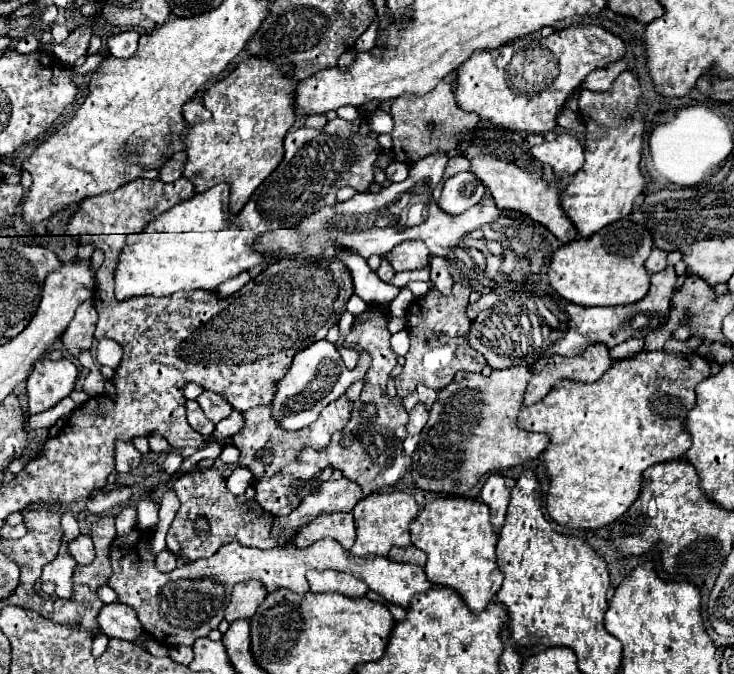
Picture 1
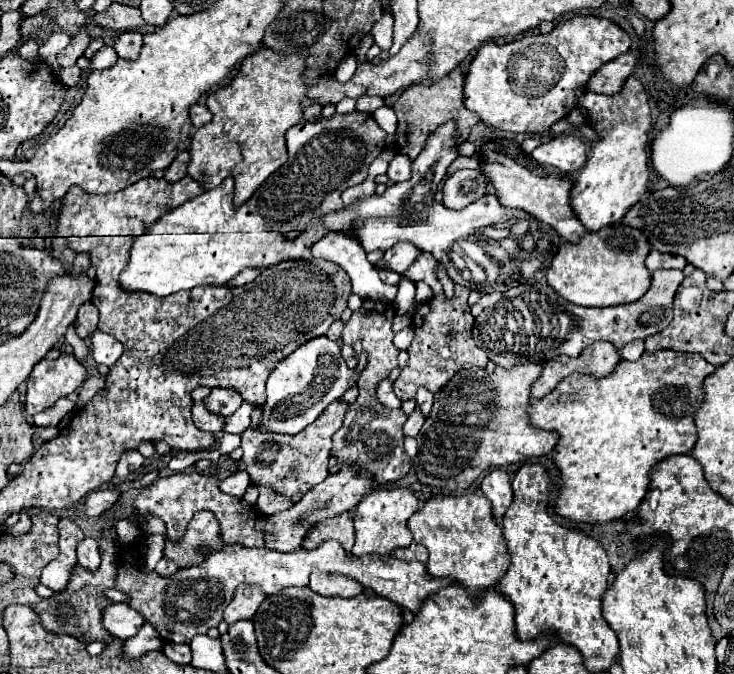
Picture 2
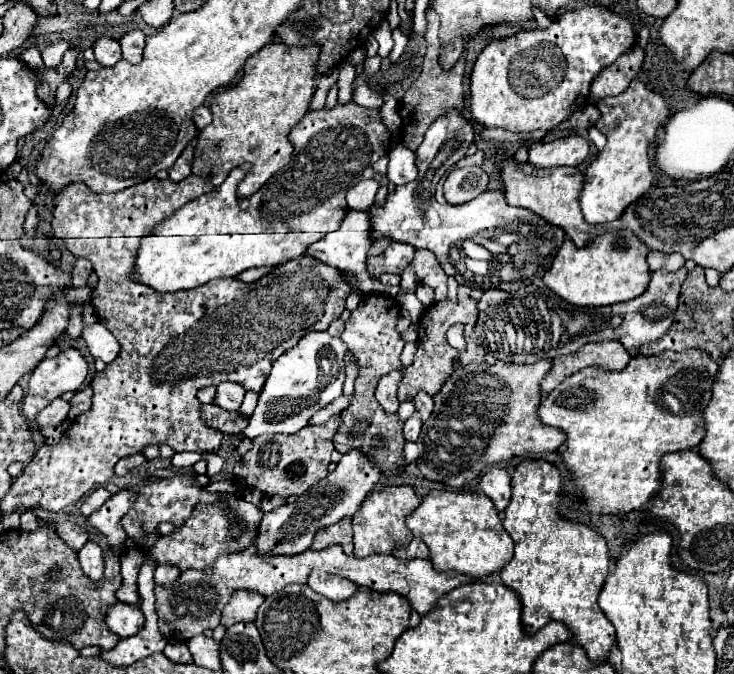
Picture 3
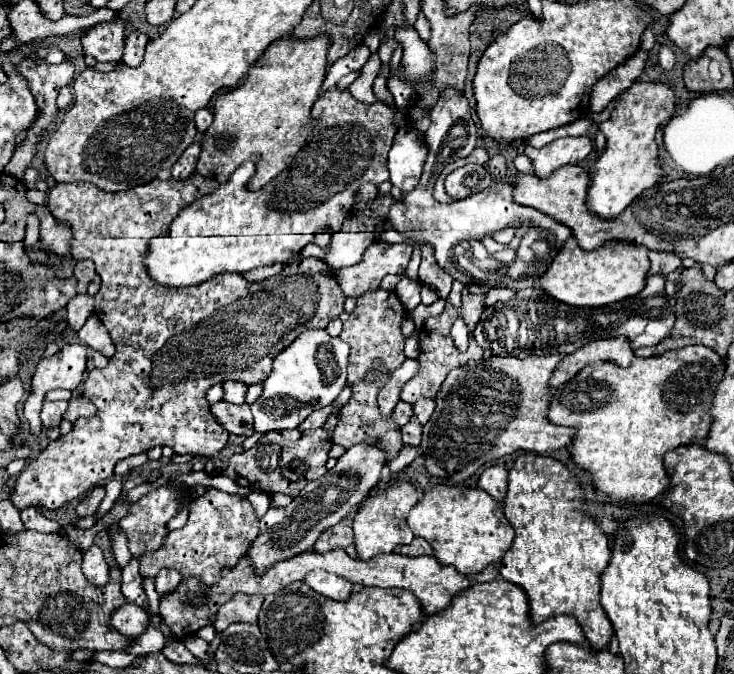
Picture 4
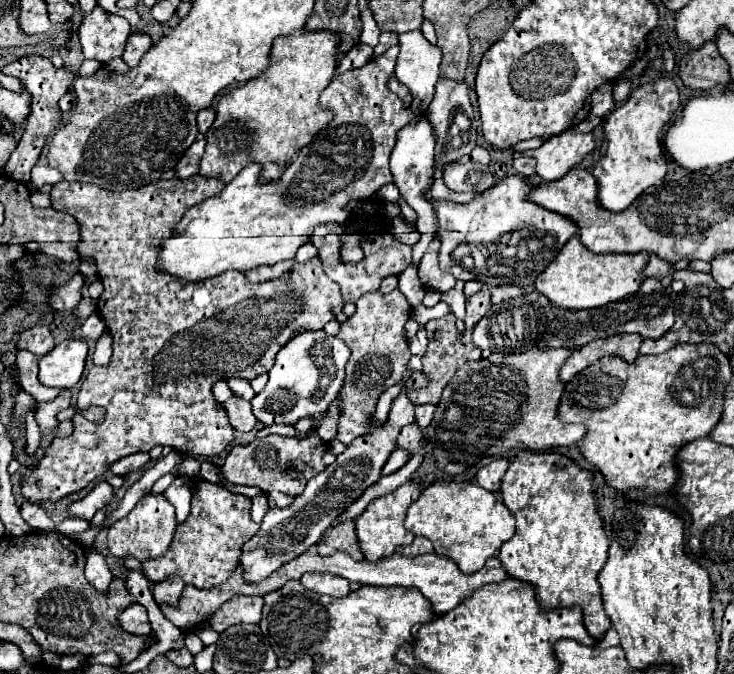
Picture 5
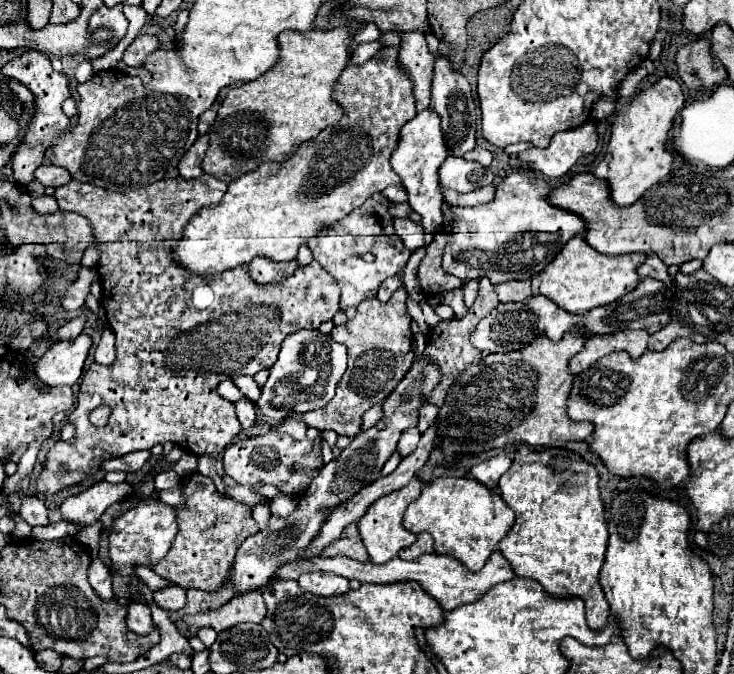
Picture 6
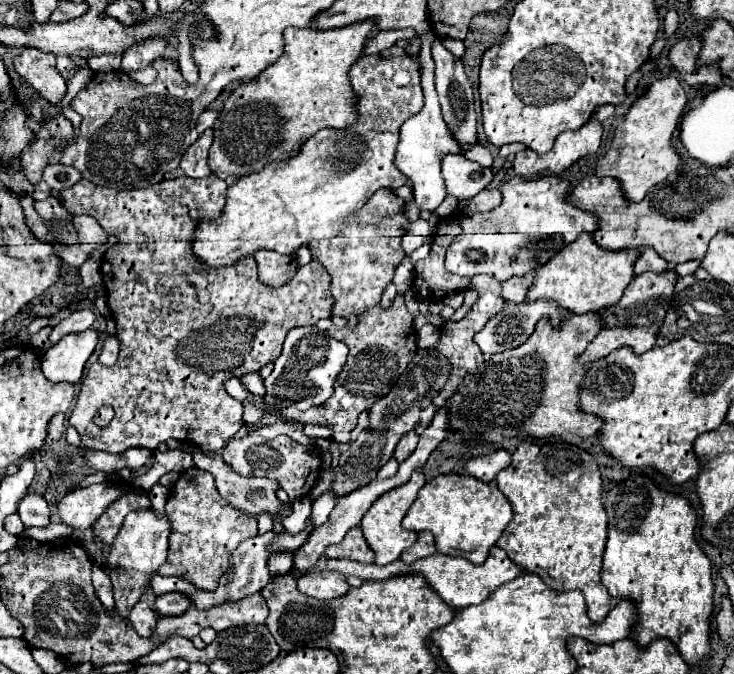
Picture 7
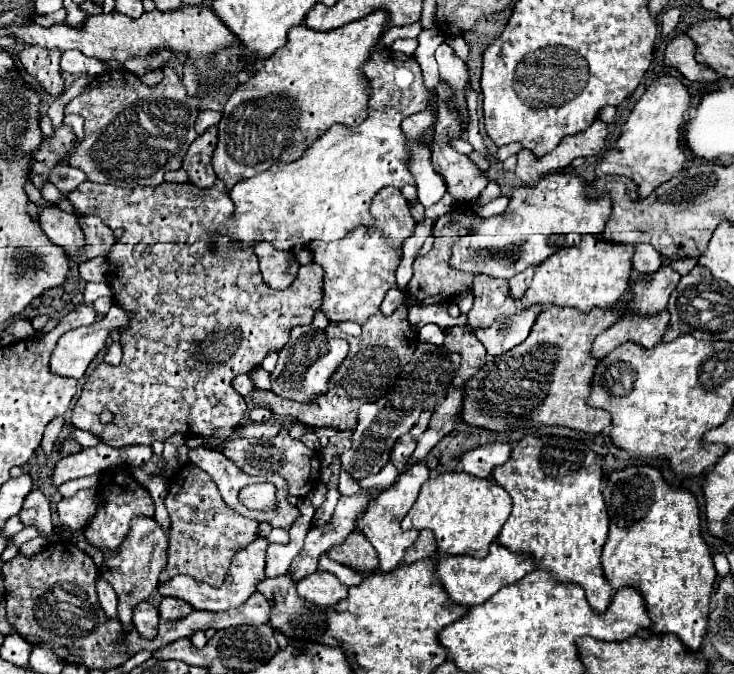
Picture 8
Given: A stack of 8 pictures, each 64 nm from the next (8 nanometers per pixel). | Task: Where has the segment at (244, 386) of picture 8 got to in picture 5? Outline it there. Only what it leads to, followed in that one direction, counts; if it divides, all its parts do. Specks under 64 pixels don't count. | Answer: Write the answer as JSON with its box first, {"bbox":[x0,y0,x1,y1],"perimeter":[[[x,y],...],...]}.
{"bbox":[212,380,234,402],"perimeter":[[[218,380],[218,382],[214,384],[212,392],[214,392],[216,400],[220,400],[220,402],[228,402],[230,398],[234,398],[234,392],[228,388],[228,382],[226,382],[226,380]]]}

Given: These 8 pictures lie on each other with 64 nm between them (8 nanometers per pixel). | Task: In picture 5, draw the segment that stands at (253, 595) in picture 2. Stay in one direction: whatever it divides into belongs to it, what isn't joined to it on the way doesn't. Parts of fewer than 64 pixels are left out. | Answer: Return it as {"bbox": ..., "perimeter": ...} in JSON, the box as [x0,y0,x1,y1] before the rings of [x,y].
{"bbox":[206,596,262,632],"perimeter":[[[234,596],[220,610],[216,610],[214,616],[208,616],[206,624],[212,626],[216,632],[224,632],[228,626],[234,624],[260,622],[262,606],[262,596]]]}

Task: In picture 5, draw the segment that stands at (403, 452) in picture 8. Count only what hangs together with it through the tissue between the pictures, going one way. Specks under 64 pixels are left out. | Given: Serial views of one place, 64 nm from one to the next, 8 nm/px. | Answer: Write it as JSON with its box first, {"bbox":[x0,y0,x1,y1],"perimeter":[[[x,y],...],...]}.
{"bbox":[398,424,422,454],"perimeter":[[[408,424],[402,428],[402,432],[398,436],[398,446],[412,454],[412,452],[418,452],[420,440],[422,440],[422,430],[416,428],[416,424]]]}

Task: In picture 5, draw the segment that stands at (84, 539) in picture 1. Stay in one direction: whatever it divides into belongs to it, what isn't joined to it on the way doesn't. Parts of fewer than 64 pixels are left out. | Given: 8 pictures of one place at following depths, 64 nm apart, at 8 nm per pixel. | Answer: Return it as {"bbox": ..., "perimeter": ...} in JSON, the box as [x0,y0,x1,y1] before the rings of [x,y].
{"bbox":[86,550,112,594],"perimeter":[[[96,550],[88,552],[88,564],[86,564],[86,580],[102,594],[108,592],[108,586],[112,582],[112,572],[108,570],[104,556]]]}

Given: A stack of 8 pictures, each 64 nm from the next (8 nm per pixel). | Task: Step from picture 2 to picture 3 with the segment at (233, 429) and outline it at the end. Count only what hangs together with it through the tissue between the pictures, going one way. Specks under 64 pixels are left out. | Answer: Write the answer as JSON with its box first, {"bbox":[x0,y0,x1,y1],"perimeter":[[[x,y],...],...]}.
{"bbox":[240,392,258,416],"perimeter":[[[246,392],[244,402],[242,402],[242,406],[240,406],[240,412],[250,416],[250,414],[254,412],[254,408],[256,408],[256,402],[258,402],[258,392]]]}

